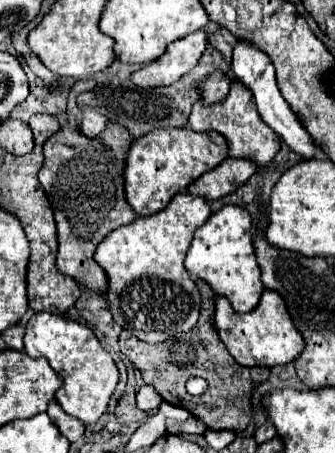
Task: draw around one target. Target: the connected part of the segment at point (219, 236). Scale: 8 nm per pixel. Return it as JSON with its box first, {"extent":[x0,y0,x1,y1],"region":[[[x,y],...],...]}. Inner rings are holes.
{"extent":[184,204,264,312],"region":[[[226,204],[218,212],[214,212],[198,228],[198,232],[194,232],[194,238],[190,242],[190,248],[184,260],[186,270],[194,278],[208,282],[216,294],[226,296],[236,312],[254,310],[264,290],[250,230],[252,230],[252,220],[248,210],[234,204]]]}

